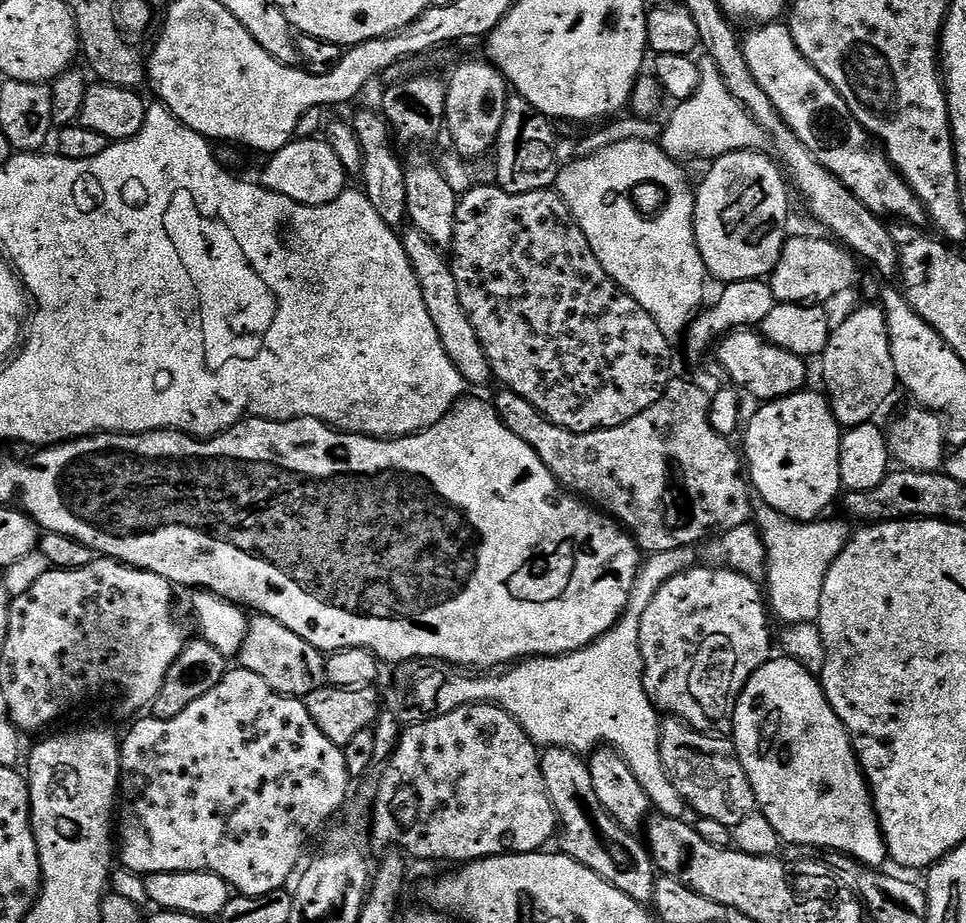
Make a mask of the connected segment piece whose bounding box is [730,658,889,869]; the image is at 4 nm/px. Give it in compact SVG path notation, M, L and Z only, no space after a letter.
M769 659L748 679L730 725L736 757L750 778L759 811L764 813L774 830L778 830L785 845L805 844L808 848L847 853L854 860L879 869L883 860L889 859L888 848L880 832L880 821L876 819L868 782L856 759L852 737L830 706L821 681L796 660L776 659Z

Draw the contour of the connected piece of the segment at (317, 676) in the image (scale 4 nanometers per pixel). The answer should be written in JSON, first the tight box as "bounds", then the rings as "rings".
{"bounds":[238,614,326,698],"rings":[[[256,614],[248,621],[246,642],[238,657],[239,667],[250,670],[266,682],[266,686],[284,696],[303,698],[326,683],[326,656],[320,649],[310,646],[306,638],[298,638],[294,630],[282,626],[272,616]]]}

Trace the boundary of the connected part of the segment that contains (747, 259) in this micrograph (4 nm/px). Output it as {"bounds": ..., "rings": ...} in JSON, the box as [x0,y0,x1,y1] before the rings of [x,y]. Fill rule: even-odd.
{"bounds":[695,150,790,285],"rings":[[[760,150],[731,152],[711,161],[708,173],[700,188],[695,189],[696,245],[704,259],[709,277],[717,276],[725,285],[736,284],[739,280],[764,280],[775,270],[783,246],[790,236],[788,231],[788,190],[786,176],[771,155],[763,156]]]}

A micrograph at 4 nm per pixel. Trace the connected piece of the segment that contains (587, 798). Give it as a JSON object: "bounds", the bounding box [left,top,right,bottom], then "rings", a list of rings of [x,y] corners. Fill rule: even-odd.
{"bounds":[540,748,658,905],"rings":[[[544,748],[540,769],[562,829],[559,847],[564,855],[594,870],[594,874],[610,882],[610,886],[618,886],[618,890],[634,898],[634,902],[651,905],[658,879],[657,869],[652,863],[652,853],[641,841],[639,844],[632,837],[635,835],[629,829],[624,828],[608,813],[602,802],[598,802],[598,793],[594,791],[594,781],[590,779],[587,759],[570,748]]]}

